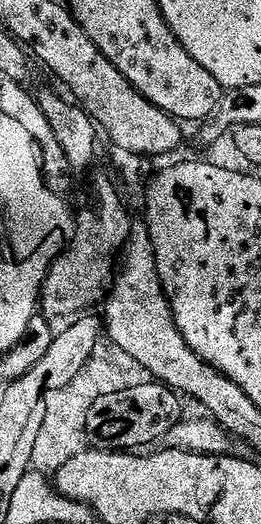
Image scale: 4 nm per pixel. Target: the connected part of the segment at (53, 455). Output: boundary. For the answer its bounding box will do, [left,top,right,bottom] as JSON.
[30,341,152,475]

